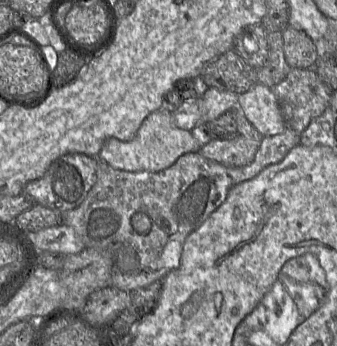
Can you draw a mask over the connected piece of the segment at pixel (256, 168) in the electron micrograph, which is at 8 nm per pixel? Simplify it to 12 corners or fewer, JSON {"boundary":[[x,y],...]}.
{"boundary":[[288,127],[228,167],[191,152],[159,172],[115,169],[61,213],[85,248],[137,251],[132,292],[179,266],[230,189],[300,143]]}

